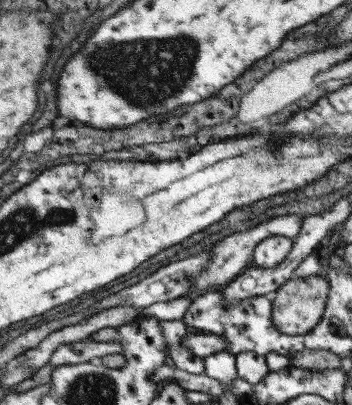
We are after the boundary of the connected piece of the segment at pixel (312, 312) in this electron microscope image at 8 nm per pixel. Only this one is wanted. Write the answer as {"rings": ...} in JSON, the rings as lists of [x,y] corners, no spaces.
{"rings":[[[318,274],[287,279],[271,295],[271,322],[283,334],[301,335],[309,332],[322,317],[329,287],[326,278]]]}

